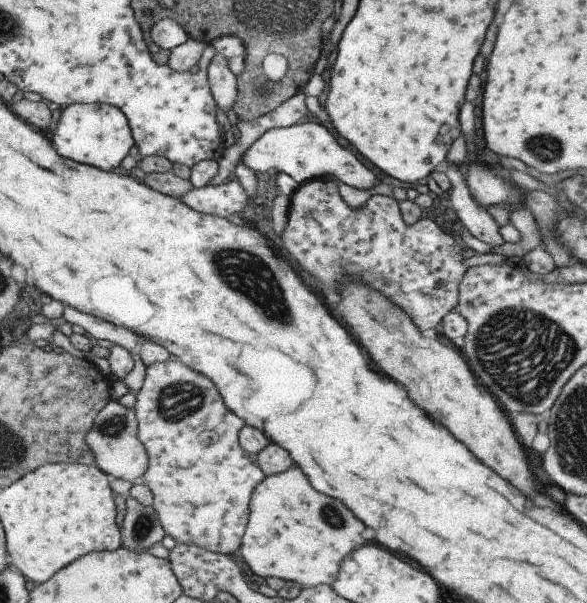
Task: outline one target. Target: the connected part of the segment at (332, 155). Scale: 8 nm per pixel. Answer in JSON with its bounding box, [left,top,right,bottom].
[238,121,381,189]

